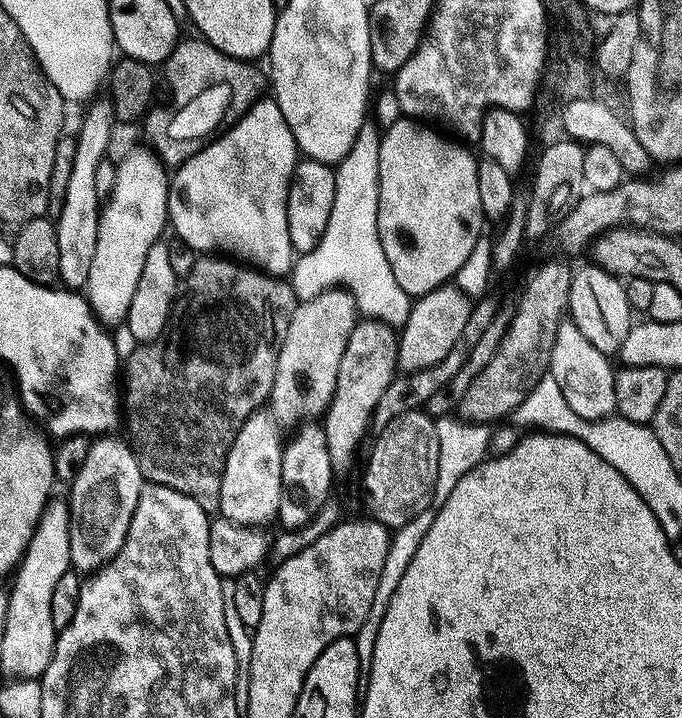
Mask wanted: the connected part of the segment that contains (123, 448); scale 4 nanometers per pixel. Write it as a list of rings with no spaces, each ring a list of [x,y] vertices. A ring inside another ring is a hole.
[[[100,438],[82,466],[82,474],[71,485],[70,507],[72,529],[70,530],[71,567],[77,573],[95,574],[106,567],[126,546],[138,502],[142,498],[146,481],[135,451],[127,443],[116,438]]]

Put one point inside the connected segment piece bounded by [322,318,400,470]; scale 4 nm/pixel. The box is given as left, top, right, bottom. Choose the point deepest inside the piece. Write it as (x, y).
(370, 364)

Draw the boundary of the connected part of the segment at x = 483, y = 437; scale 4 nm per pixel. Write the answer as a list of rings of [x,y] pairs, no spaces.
[[[459,418],[441,419],[436,425],[436,437],[440,443],[440,453],[438,454],[438,486],[434,490],[432,505],[422,510],[422,514],[418,514],[418,518],[414,518],[410,526],[399,529],[392,537],[392,545],[386,554],[386,566],[382,566],[382,578],[378,582],[378,594],[374,594],[374,606],[370,606],[370,620],[366,629],[366,637],[368,636],[366,644],[369,649],[378,646],[378,634],[382,630],[386,610],[390,610],[390,602],[394,594],[398,594],[398,586],[402,586],[402,578],[406,578],[406,570],[410,570],[410,562],[414,562],[414,554],[418,554],[418,546],[422,546],[426,534],[430,534],[430,526],[434,526],[436,515],[440,513],[442,506],[446,506],[454,486],[458,486],[458,482],[466,478],[466,474],[470,474],[485,463],[490,452],[489,429],[478,424],[466,424]]]

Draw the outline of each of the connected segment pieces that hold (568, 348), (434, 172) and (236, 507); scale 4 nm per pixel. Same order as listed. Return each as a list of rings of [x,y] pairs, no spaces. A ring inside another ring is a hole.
[[[565,322],[560,326],[560,333],[554,342],[554,358],[550,375],[556,379],[570,410],[583,420],[606,420],[616,412],[616,372],[612,368],[613,361],[603,356],[594,346],[590,346],[587,338],[578,330],[578,326]]]
[[[400,118],[400,121],[393,126],[392,129],[383,133],[381,142],[381,178],[380,178],[380,205],[378,206],[378,230],[380,231],[380,241],[382,242],[382,250],[388,259],[387,264],[394,274],[394,278],[398,280],[398,286],[413,298],[428,296],[431,292],[436,292],[442,287],[451,285],[457,279],[466,266],[466,262],[471,256],[476,255],[476,245],[481,243],[484,232],[484,212],[486,206],[482,202],[482,195],[479,193],[479,168],[477,158],[471,156],[466,149],[460,144],[451,144],[448,140],[443,140],[436,132],[431,132],[431,127],[425,126],[423,123]]]
[[[261,410],[253,414],[242,426],[230,458],[226,462],[226,474],[222,478],[222,506],[219,515],[243,528],[263,529],[277,519],[282,506],[284,483],[282,482],[282,458],[286,447],[285,437],[280,437],[281,425],[271,411]]]

